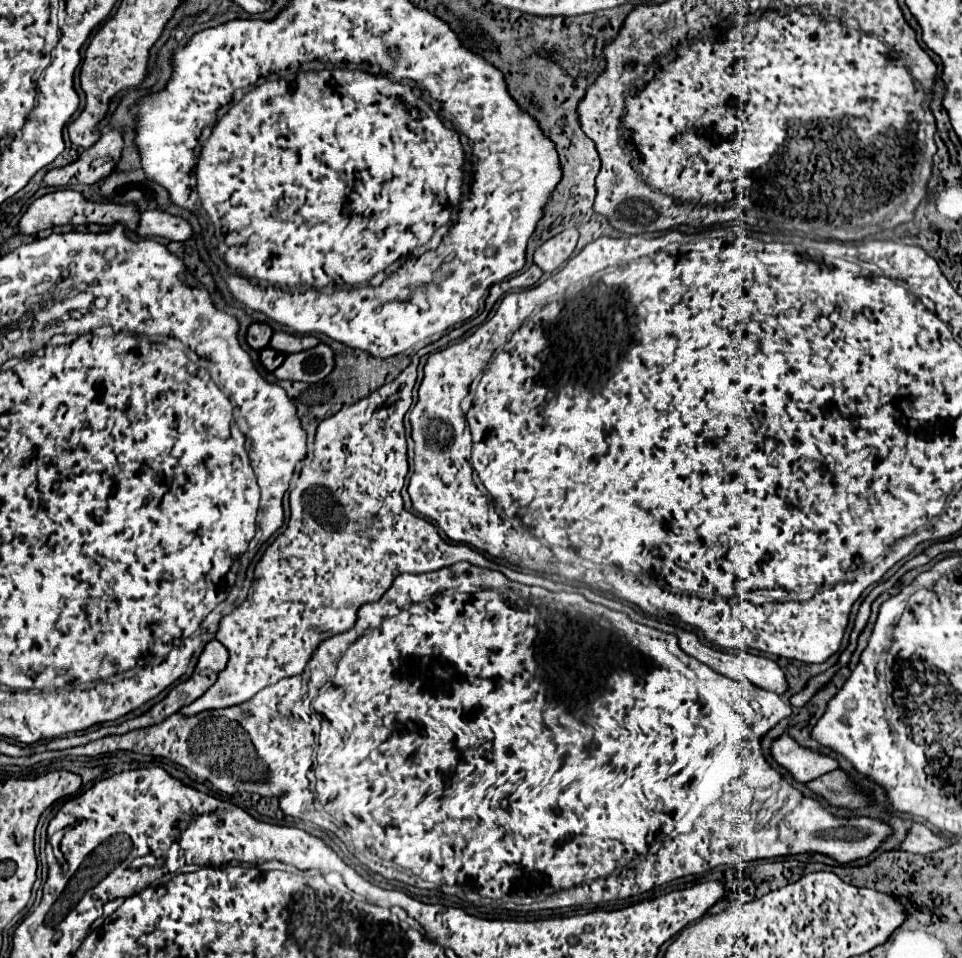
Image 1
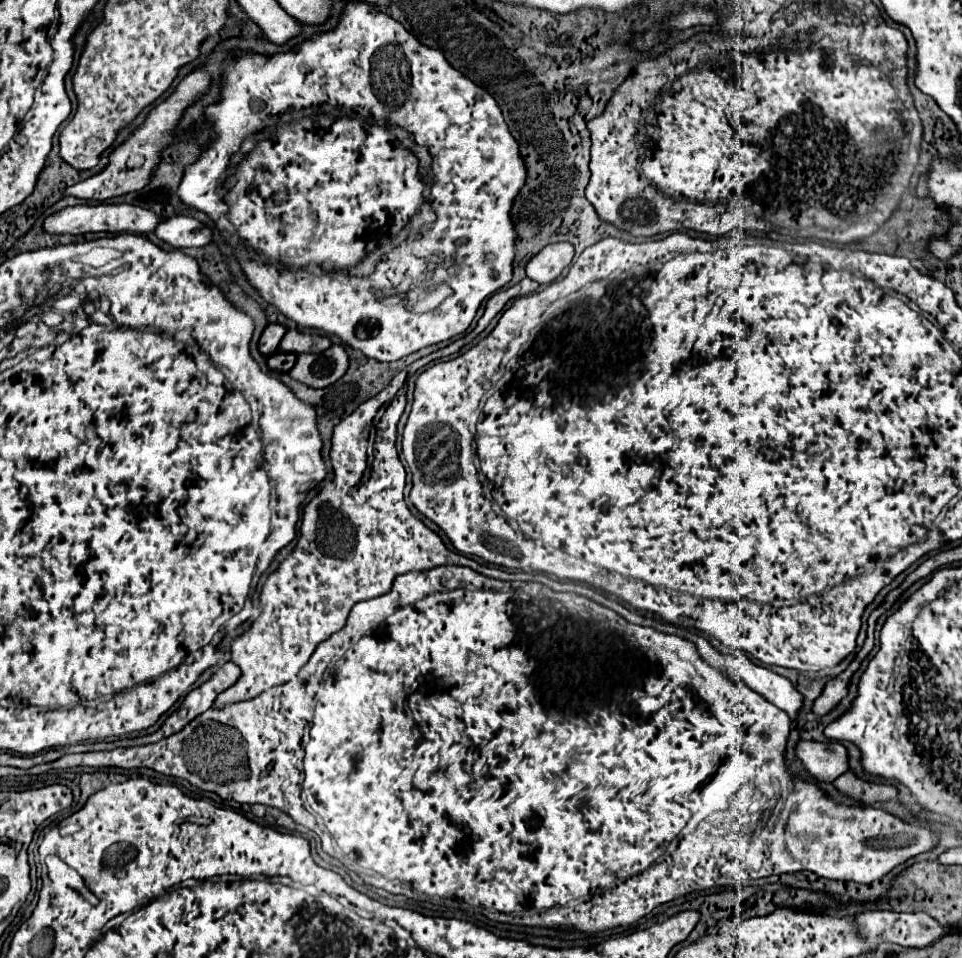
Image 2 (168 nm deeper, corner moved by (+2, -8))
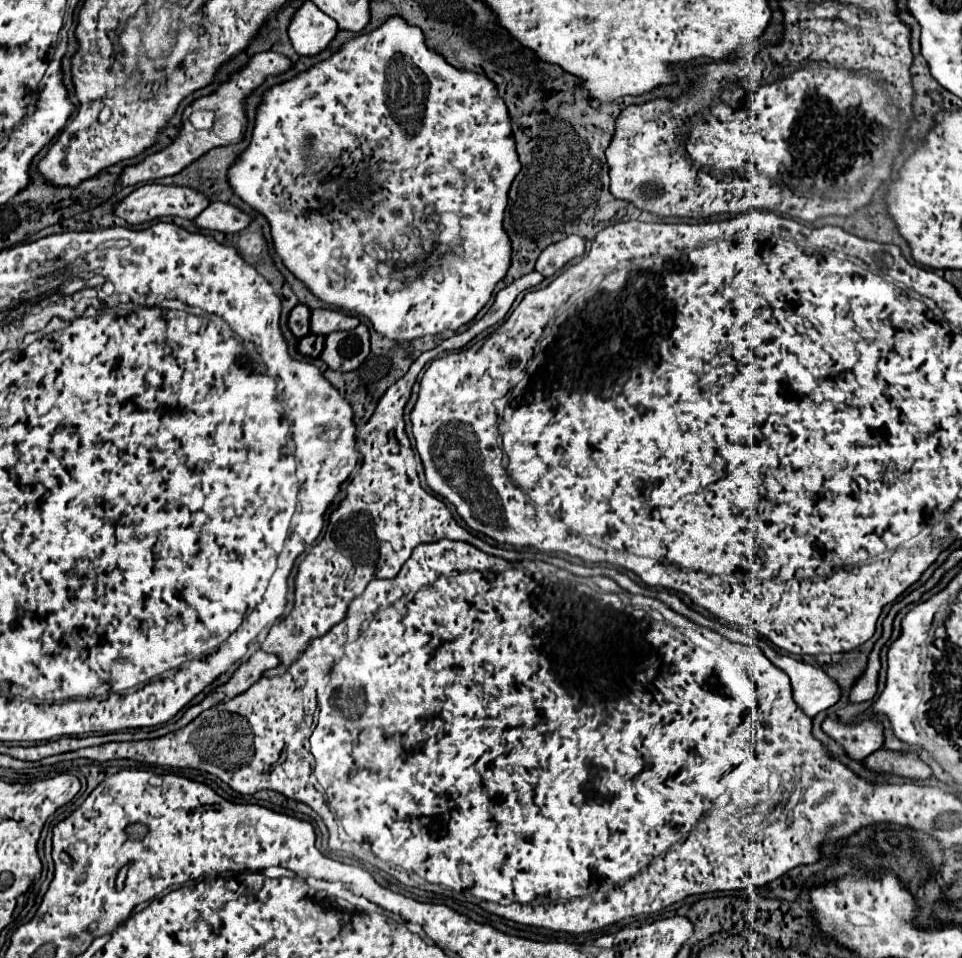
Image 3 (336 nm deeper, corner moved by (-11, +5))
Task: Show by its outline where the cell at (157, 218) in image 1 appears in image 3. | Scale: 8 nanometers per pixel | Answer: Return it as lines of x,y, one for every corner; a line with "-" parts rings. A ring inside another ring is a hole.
210,203
200,217
194,219
194,225
198,229
206,231
222,231
222,233
236,233
242,231
250,223
250,217
242,213
240,209
228,205
228,203

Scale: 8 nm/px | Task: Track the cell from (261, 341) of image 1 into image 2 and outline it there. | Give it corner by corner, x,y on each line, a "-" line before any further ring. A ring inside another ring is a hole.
269,324
265,328
265,332
261,334
261,338
259,338
259,350
261,350
261,354
265,354
265,356
275,354
277,348
279,348
281,338
285,336
285,332
287,332
285,326
281,326
281,324

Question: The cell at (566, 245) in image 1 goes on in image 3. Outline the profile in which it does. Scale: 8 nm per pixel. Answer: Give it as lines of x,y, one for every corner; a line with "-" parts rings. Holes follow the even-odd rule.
570,235
560,243
552,243
552,247
540,253
536,261
536,271
540,271
544,277
556,275
564,265
568,265
574,259
580,259
582,255
584,255
584,239
580,239
578,235

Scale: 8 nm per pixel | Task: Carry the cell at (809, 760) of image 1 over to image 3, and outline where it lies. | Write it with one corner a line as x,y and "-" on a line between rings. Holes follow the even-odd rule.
826,719
822,723
822,731
830,735
854,761
864,761
870,753
880,749
884,741
882,725
878,721
864,721
860,725
842,725
838,721

